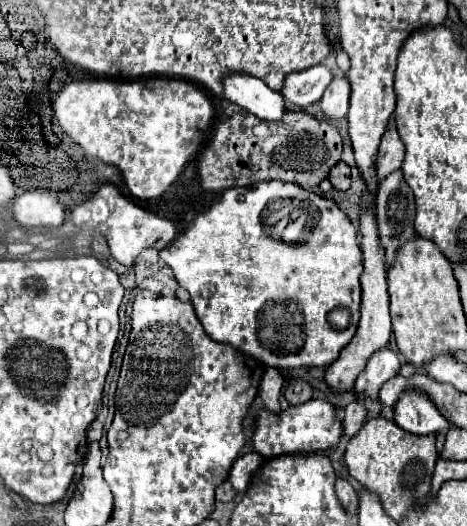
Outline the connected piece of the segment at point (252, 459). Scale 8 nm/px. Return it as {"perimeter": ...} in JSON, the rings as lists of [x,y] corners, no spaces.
{"perimeter":[[[245,453],[243,457],[239,457],[233,463],[231,475],[229,475],[229,481],[233,483],[233,487],[237,491],[245,491],[251,481],[251,475],[261,467],[261,463],[263,463],[263,457],[257,453]]]}

